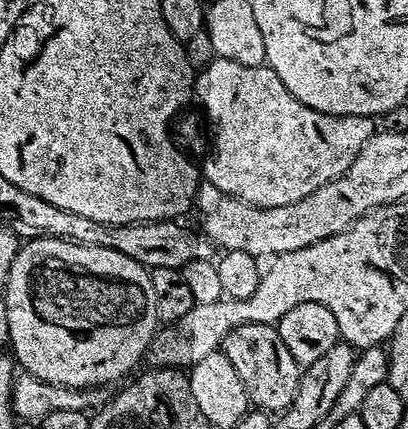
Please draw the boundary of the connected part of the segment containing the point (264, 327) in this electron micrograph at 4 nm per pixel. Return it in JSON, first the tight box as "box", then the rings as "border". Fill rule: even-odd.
{"box":[222,323,301,413],"border":[[[248,323],[236,326],[224,338],[222,354],[231,361],[240,381],[250,406],[266,413],[280,413],[289,407],[298,392],[301,380],[301,366],[291,356],[283,339],[274,324]]]}

